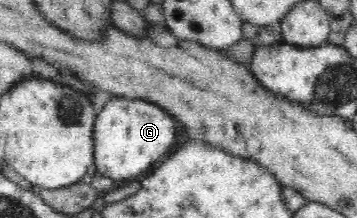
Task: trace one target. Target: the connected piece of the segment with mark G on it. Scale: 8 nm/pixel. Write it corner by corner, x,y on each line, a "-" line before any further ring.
113,99
101,109
97,114
93,141
94,141
94,164
96,171
102,176
110,177
112,180
117,179
139,179
144,171
151,169
153,163
157,163
169,147
175,143
175,129
177,121
171,119
163,109
159,109
153,103
141,101
141,99

